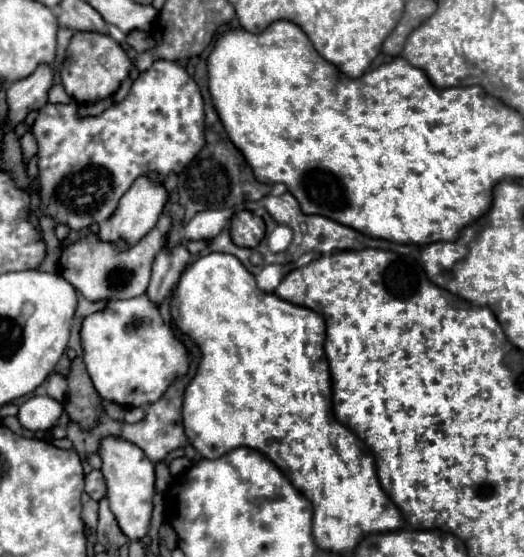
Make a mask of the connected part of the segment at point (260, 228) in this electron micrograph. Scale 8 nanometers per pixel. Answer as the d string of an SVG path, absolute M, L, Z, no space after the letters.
M243 208L233 214L229 236L237 246L255 248L265 236L265 224L257 214Z

